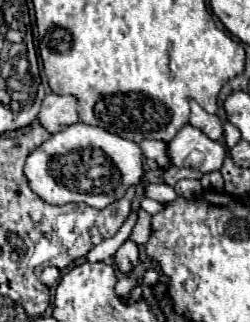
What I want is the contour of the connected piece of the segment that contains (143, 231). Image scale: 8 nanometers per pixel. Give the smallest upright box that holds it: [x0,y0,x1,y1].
[130,209,152,245]

